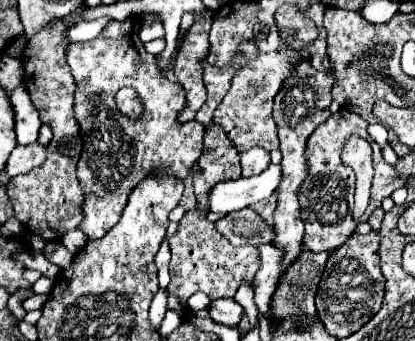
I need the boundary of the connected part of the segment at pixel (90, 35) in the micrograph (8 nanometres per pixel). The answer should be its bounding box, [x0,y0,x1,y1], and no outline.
[64,18,110,42]

